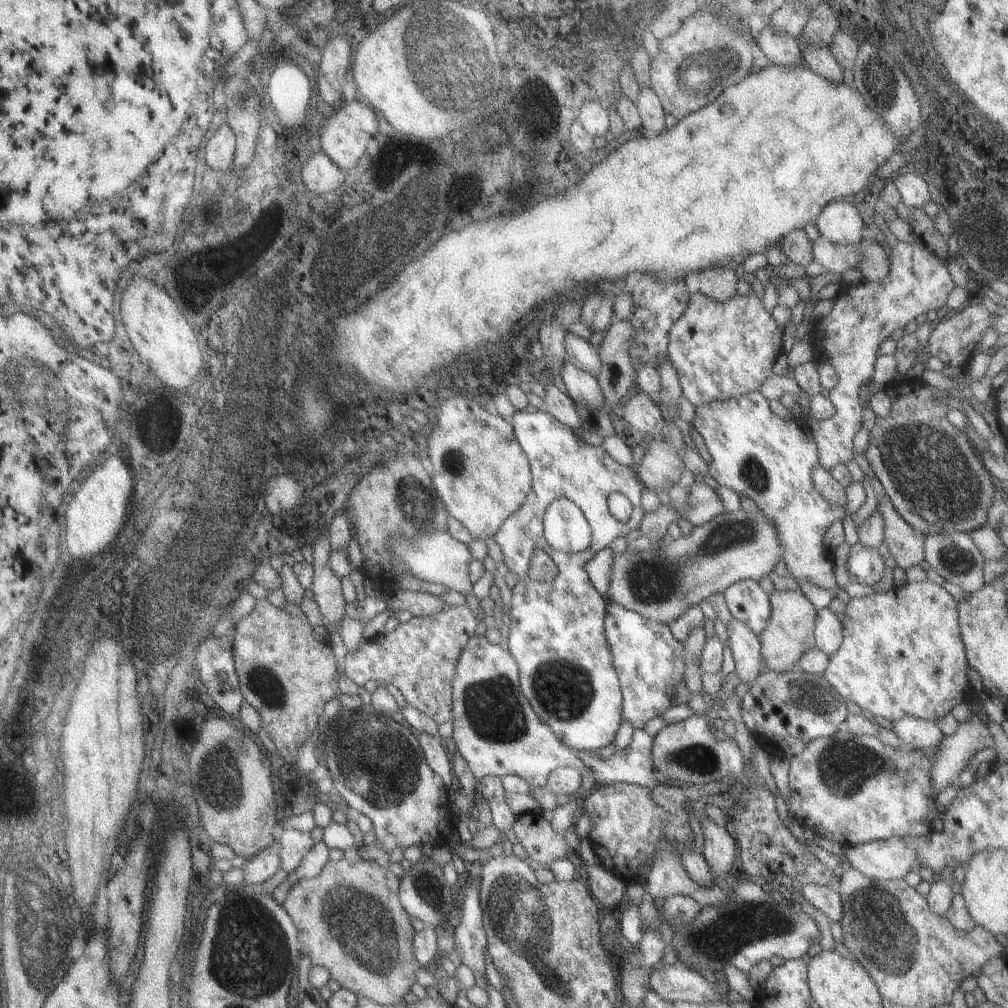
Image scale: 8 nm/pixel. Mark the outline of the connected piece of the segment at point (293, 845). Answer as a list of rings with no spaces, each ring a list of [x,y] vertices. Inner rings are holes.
[[[283,829],[279,838],[274,841],[279,846],[279,868],[285,873],[291,872],[313,845],[309,833],[295,829]]]

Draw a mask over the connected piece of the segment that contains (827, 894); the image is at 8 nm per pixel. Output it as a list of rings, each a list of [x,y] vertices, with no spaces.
[[[808,883],[802,884],[800,891],[803,899],[825,914],[829,922],[838,922],[842,918],[839,896],[831,886]]]

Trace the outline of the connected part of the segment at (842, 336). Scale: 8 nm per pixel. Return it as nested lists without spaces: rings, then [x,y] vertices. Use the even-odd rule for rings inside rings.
[[[890,230],[884,233],[891,247],[888,274],[879,281],[861,281],[849,286],[845,292],[833,298],[833,308],[827,316],[810,321],[810,336],[813,344],[821,347],[825,356],[823,365],[835,370],[837,385],[829,390],[829,401],[834,408],[830,418],[807,419],[815,446],[819,466],[827,471],[836,463],[851,461],[852,439],[861,427],[859,391],[861,384],[870,381],[875,360],[879,358],[877,346],[896,329],[929,310],[936,311],[946,304],[954,283],[939,256],[925,249],[923,243],[906,243],[897,240]]]

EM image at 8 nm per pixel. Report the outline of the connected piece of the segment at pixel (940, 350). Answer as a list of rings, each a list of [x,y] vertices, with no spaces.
[[[978,301],[970,302],[968,306],[949,312],[948,316],[936,321],[927,338],[925,350],[931,357],[939,359],[944,365],[959,369],[968,364],[974,356],[985,353],[995,347],[998,335],[991,330],[992,314]]]

